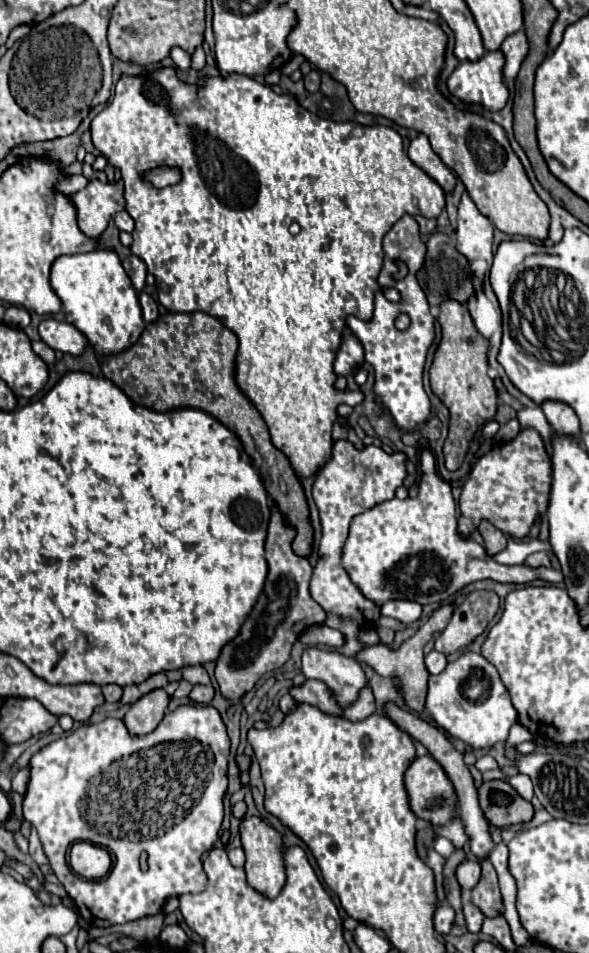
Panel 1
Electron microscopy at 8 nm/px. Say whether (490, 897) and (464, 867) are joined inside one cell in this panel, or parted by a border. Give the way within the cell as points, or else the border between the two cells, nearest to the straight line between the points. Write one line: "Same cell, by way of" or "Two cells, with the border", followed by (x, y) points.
Two cells, with the border (468, 895), (470, 891), (473, 890), (473, 888), (475, 888), (475, 886), (479, 883), (481, 877), (480, 863)

